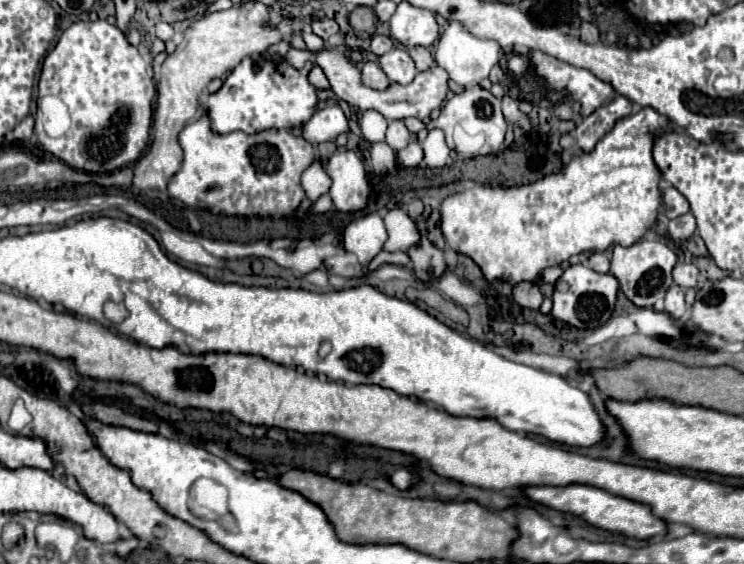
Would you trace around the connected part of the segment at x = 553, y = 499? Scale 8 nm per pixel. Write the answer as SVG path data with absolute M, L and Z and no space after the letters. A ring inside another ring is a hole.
M568 484L568 486L530 486L524 490L524 496L536 504L554 508L558 512L568 512L574 516L580 516L582 520L586 520L588 524L602 528L602 530L610 530L610 532L622 532L626 536L638 538L638 540L646 540L652 538L656 534L664 534L666 532L666 524L664 520L656 518L652 514L652 510L646 504L638 504L632 502L628 498L620 498L614 496L602 488L596 486L586 486L586 484Z

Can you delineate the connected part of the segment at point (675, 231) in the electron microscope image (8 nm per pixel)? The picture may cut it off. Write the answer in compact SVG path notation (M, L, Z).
M688 212L688 214L684 214L684 216L678 216L678 218L670 220L668 232L670 232L670 236L672 236L674 240L678 240L678 242L690 240L690 238L696 234L696 220L694 220L694 216Z

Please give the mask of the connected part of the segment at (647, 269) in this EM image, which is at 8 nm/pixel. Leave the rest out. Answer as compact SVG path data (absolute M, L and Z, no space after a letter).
M642 240L634 246L614 246L610 260L610 274L618 278L624 296L642 308L652 308L656 302L664 300L666 290L672 284L672 268L676 264L676 252L666 242Z

